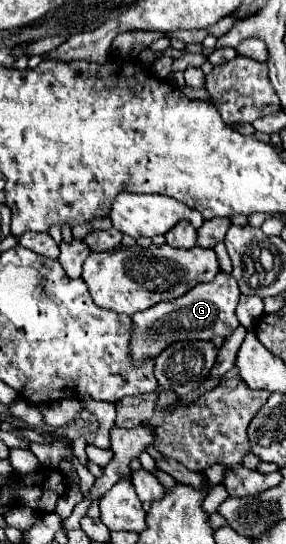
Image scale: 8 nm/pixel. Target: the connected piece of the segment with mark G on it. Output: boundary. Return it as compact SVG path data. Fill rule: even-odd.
M220 270L218 278L214 278L210 284L198 284L198 288L190 288L190 292L178 300L162 302L146 312L134 314L134 334L130 340L130 352L134 360L156 358L166 346L178 340L212 340L214 336L230 336L240 324L234 314L238 298L240 290L234 276Z

